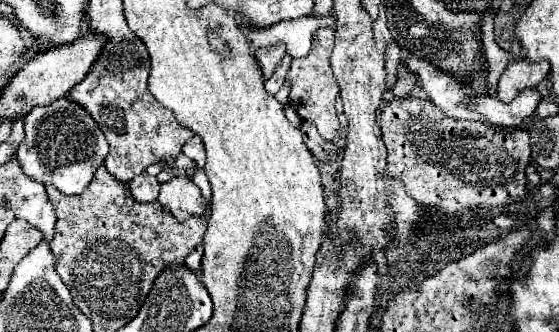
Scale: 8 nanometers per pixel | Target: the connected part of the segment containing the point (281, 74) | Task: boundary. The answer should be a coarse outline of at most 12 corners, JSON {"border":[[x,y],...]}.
{"border":[[291,55],[281,59],[275,73],[265,81],[267,93],[275,93],[285,83],[293,61]]}

